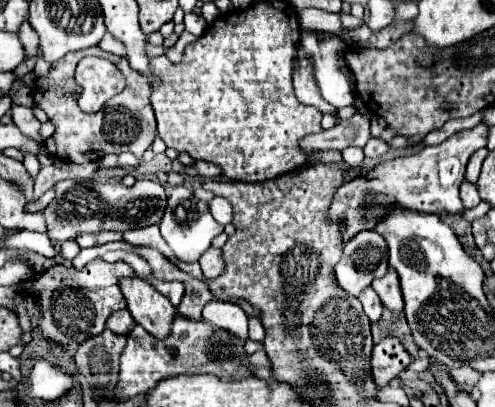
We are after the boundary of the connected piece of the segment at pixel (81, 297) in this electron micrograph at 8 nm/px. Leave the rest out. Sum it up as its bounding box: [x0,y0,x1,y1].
[28,259,134,349]

